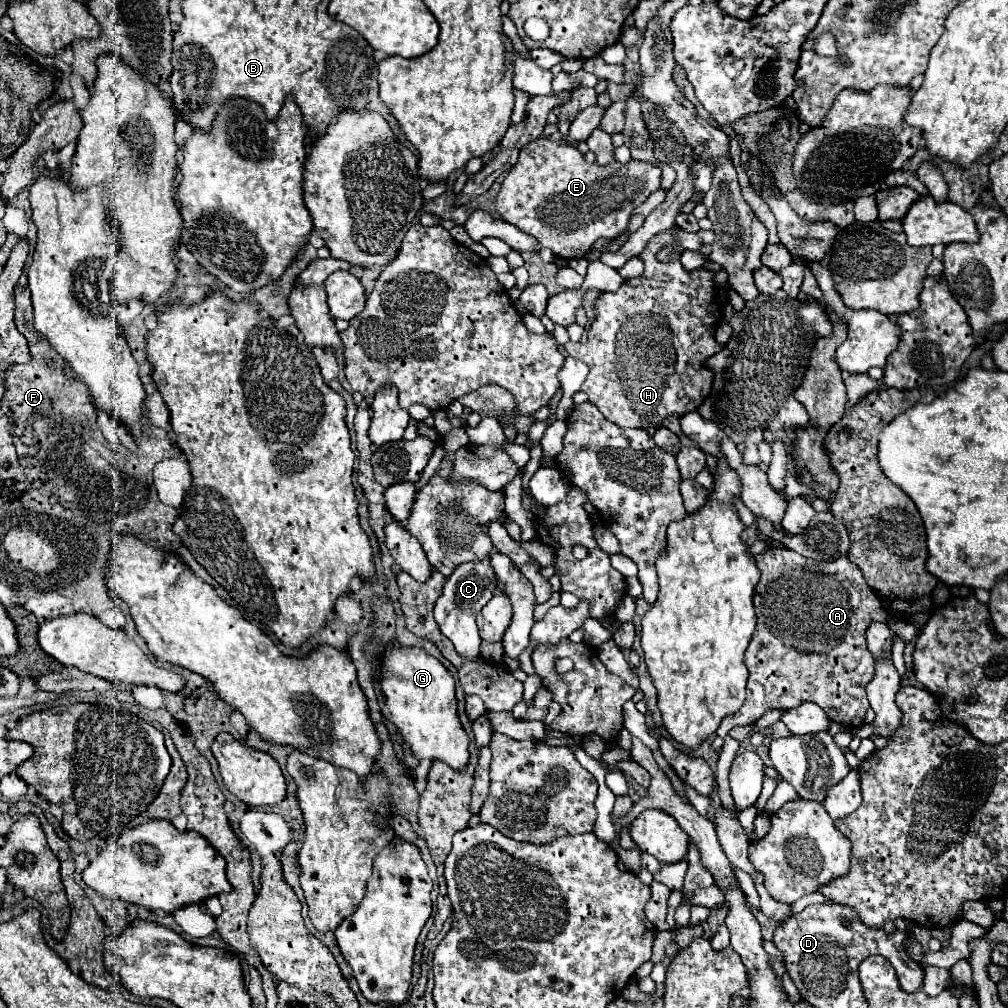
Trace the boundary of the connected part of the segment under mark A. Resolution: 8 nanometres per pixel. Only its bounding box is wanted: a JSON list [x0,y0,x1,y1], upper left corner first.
[716,548,886,816]

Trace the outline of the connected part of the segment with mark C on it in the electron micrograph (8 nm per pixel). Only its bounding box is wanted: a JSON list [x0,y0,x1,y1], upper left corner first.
[434,558,498,660]

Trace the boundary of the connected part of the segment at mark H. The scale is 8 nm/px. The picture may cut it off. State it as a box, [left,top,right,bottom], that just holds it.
[564,230,722,432]

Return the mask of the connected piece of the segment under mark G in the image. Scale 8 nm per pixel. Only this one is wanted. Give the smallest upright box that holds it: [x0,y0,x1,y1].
[380,648,470,772]

